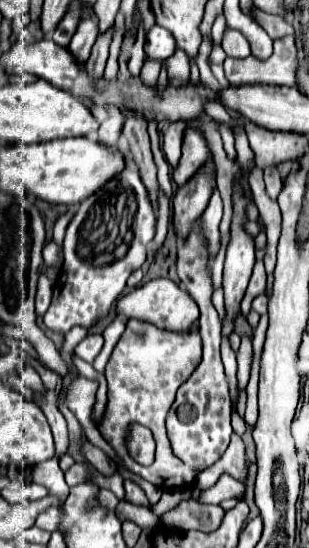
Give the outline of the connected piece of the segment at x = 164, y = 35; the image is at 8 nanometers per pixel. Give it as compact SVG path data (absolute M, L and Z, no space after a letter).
M154 25L148 31L146 45L144 45L144 51L146 51L148 59L164 61L164 59L168 59L174 53L174 49L176 49L176 41L174 41L174 37L166 29Z

